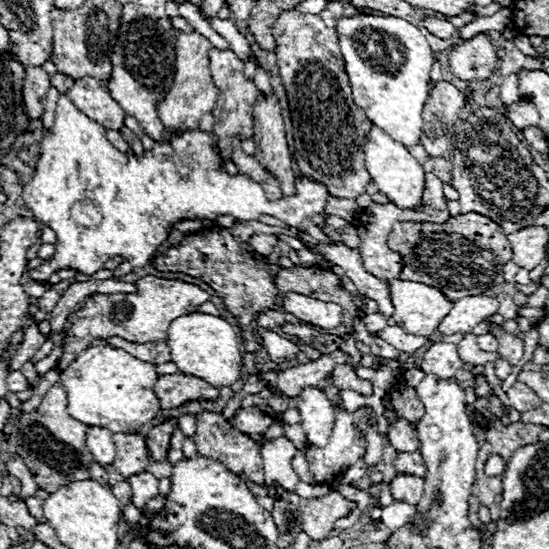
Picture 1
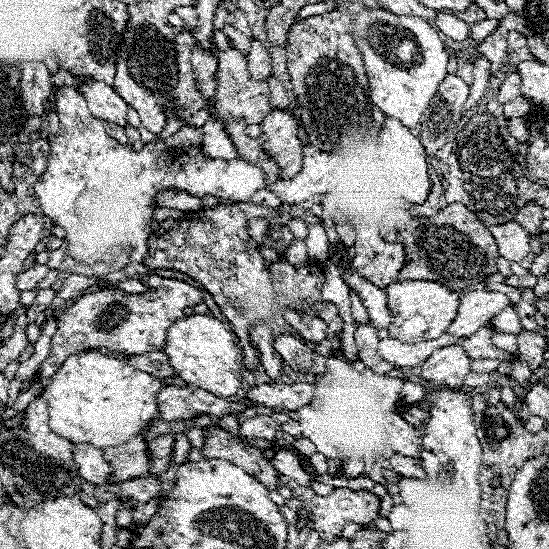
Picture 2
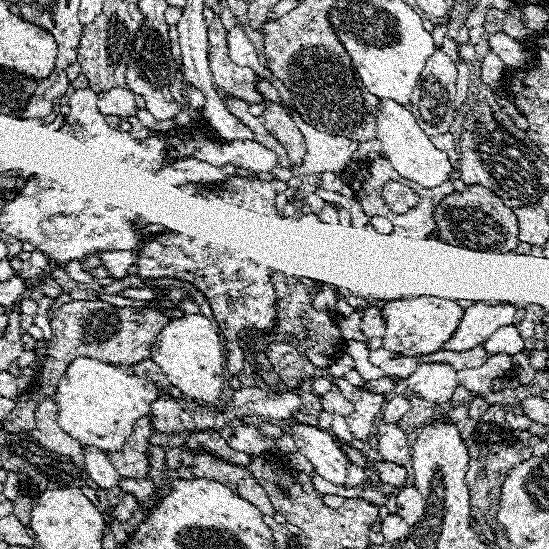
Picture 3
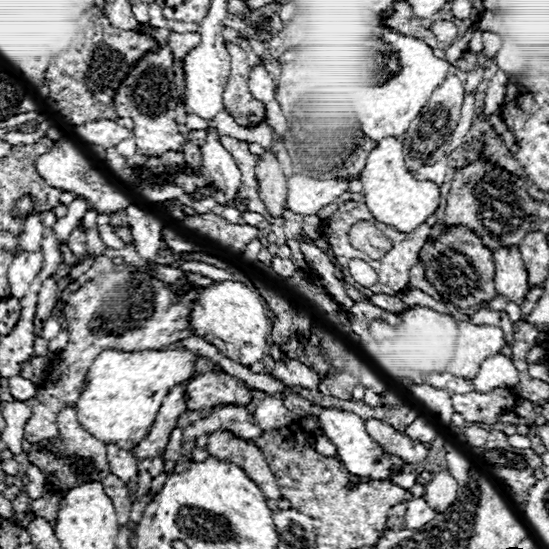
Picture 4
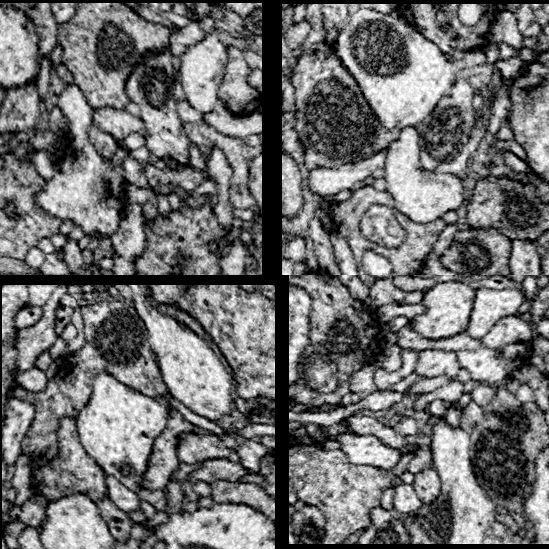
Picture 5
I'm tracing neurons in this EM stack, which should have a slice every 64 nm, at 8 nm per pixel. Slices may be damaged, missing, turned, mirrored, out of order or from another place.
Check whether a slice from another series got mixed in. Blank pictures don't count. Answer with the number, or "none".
none

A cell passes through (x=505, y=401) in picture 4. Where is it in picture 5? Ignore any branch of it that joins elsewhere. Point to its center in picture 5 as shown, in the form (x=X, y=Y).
(x=489, y=365)

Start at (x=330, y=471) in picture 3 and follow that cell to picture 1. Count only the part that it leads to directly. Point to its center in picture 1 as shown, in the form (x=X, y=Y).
(x=318, y=414)

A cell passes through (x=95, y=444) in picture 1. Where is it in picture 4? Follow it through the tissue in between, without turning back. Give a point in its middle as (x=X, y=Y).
(x=121, y=464)

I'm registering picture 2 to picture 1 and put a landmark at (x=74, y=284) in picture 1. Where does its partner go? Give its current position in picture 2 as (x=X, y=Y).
(x=71, y=280)

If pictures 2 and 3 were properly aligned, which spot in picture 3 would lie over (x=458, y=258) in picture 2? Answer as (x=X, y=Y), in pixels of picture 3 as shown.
(x=476, y=234)

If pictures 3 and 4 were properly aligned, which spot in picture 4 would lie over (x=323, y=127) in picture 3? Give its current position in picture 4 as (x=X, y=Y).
(x=306, y=170)

